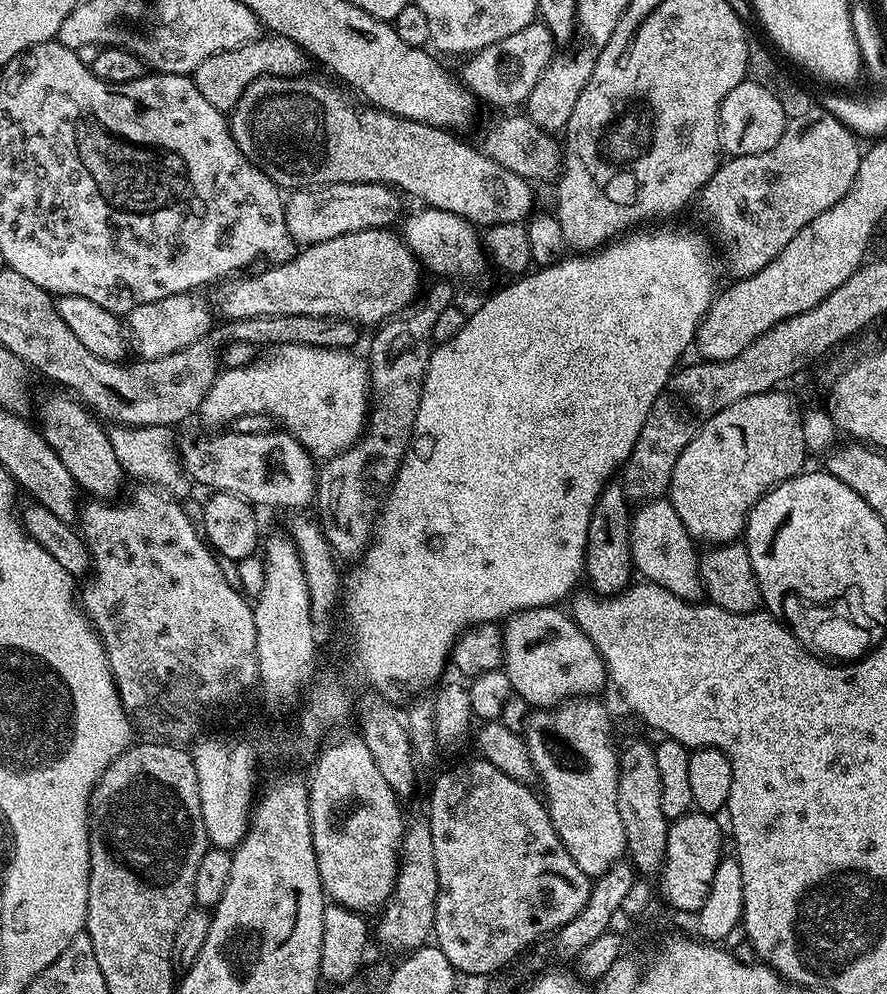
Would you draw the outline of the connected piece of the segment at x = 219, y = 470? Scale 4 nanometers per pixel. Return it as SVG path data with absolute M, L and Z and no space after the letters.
M231 430L225 431L225 436L200 436L197 440L183 440L181 439L178 444L178 451L180 453L180 463L184 466L184 471L189 481L201 484L202 487L208 488L212 492L229 492L238 498L247 500L253 506L261 506L265 504L268 508L296 508L292 510L304 510L307 504L311 505L316 499L316 478L318 475L317 461L313 460L311 454L301 446L298 441L288 432L283 430L273 430L266 434L238 434Z

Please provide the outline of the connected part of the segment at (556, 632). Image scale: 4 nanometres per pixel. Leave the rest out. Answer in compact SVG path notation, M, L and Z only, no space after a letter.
M559 607L531 608L517 612L503 625L504 662L502 670L510 678L513 693L533 709L554 708L577 698L592 698L606 684L604 660L594 642Z

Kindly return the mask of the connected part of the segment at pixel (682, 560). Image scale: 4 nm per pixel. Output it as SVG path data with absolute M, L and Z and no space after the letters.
M667 498L649 500L641 503L640 508L631 513L632 517L632 567L637 573L640 572L649 584L657 584L670 594L674 594L683 600L699 601L705 595L704 583L700 580L700 556L696 548L697 541L692 539L691 534L682 526L682 518L678 518L678 510L674 510L672 501Z

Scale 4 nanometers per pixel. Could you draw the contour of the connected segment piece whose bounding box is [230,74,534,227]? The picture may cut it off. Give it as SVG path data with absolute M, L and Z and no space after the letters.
M312 75L258 78L244 87L230 113L232 137L238 150L242 150L244 157L282 190L317 188L334 182L390 184L401 193L409 192L414 199L421 200L421 205L458 214L474 226L521 223L533 213L533 185L524 176L491 160L477 147L472 145L471 148L459 140L456 137L459 135L447 128L435 128L395 116L381 108L355 108L353 97L343 87L327 84Z

